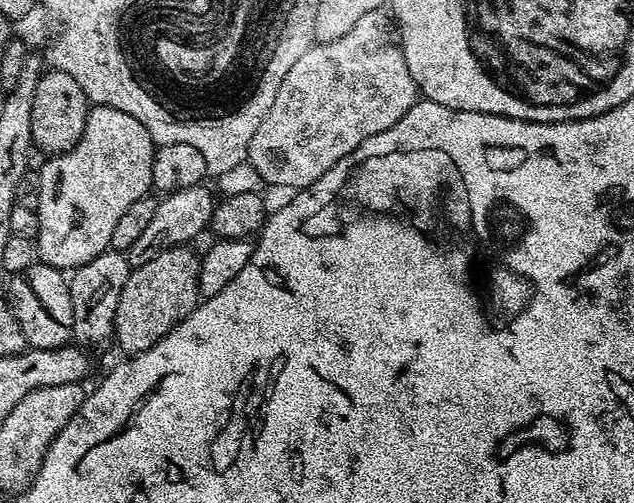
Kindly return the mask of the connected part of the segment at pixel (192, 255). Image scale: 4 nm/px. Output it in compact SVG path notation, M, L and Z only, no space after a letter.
M191 246L171 247L158 257L146 261L146 265L132 267L126 285L122 285L122 297L118 297L118 313L114 328L114 343L129 356L140 355L150 349L174 325L178 325L201 302L200 286L196 278L200 272L201 256Z

